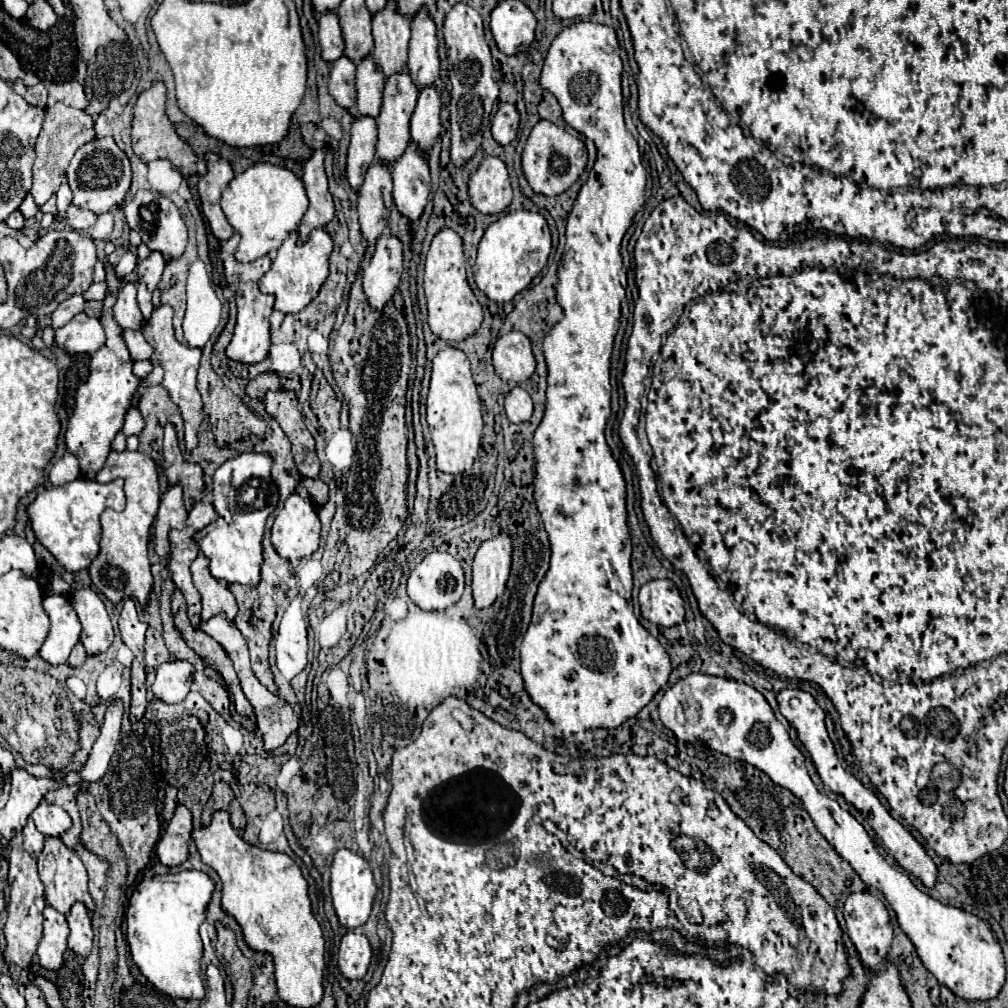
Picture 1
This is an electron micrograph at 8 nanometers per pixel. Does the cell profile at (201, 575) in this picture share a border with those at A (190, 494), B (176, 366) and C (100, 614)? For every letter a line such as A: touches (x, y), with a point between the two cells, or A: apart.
A: apart
B: apart
C: apart

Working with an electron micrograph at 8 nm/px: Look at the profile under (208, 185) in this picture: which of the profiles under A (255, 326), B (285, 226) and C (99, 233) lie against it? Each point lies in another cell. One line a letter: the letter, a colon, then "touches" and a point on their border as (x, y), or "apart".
A: touches (229, 238)
B: touches (221, 206)
C: apart

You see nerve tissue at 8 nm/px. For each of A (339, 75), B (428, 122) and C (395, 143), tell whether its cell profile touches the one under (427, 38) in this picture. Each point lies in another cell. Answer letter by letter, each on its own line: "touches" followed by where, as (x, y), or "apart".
A: apart
B: touches (427, 85)
C: touches (412, 78)

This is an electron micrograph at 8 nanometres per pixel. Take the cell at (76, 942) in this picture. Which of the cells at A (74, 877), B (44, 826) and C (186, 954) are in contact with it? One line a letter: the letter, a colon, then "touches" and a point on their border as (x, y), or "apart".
A: touches (83, 903)
B: apart
C: apart

